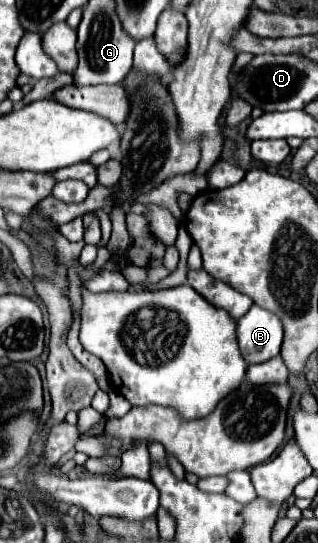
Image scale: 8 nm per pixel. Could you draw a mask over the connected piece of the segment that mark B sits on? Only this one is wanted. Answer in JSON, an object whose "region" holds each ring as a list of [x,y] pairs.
{"region":[[[253,304],[251,310],[237,320],[237,342],[249,366],[267,362],[281,352],[283,324],[277,314]]]}

